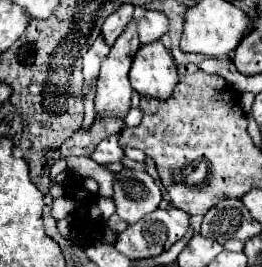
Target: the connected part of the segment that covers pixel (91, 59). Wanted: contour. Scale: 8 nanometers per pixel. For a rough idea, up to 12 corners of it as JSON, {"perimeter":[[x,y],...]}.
{"perimeter":[[103,36],[83,56],[85,86],[97,80],[109,54]]}

